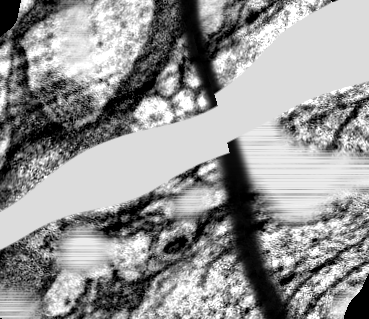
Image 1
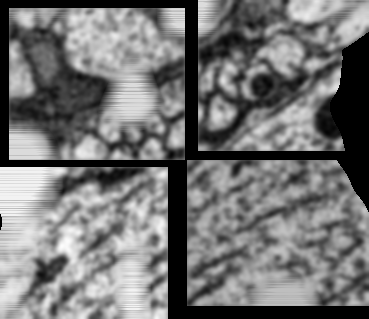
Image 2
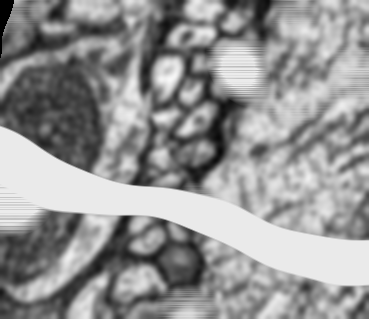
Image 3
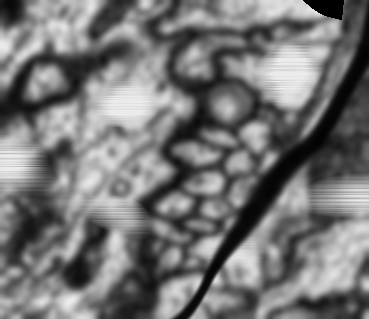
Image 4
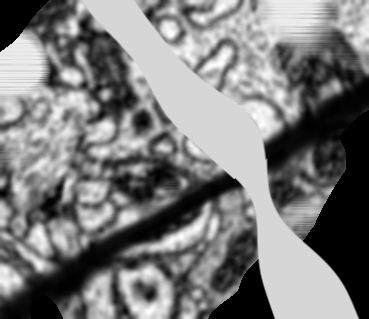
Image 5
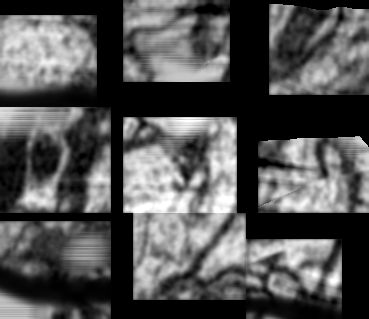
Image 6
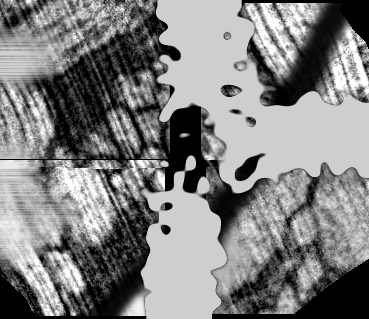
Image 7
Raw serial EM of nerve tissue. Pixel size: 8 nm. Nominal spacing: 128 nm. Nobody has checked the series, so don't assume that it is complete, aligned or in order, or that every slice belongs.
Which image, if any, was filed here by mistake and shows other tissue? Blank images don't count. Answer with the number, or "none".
5

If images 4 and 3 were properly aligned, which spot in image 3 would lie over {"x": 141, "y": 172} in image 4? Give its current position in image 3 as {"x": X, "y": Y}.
{"x": 262, "y": 125}

